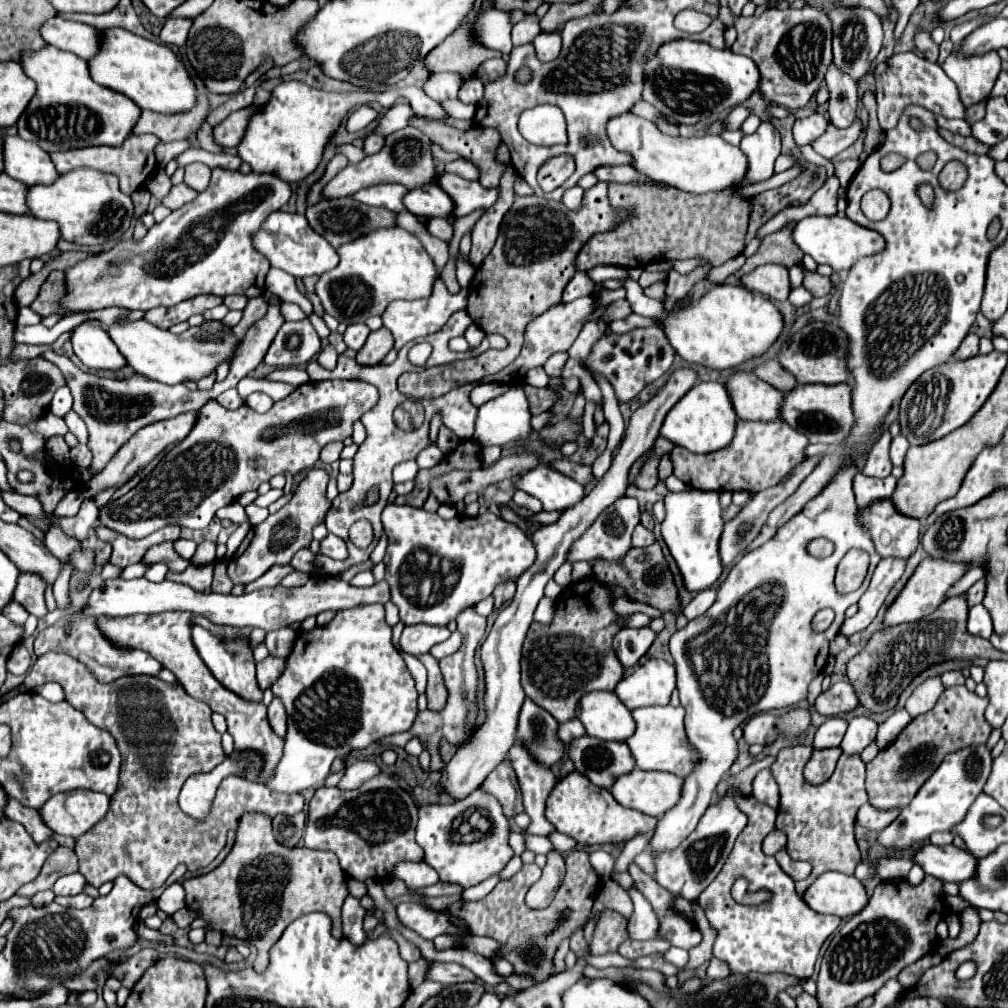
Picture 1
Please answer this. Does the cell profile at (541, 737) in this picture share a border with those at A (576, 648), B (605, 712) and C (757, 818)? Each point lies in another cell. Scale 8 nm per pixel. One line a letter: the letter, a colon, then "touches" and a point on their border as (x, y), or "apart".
A: touches (543, 708)
B: apart
C: apart

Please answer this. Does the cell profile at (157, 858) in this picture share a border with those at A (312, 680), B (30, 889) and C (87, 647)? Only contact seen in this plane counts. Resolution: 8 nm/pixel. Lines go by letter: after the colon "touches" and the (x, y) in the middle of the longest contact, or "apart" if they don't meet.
A: touches (280, 791)
B: touches (77, 858)
C: touches (90, 671)

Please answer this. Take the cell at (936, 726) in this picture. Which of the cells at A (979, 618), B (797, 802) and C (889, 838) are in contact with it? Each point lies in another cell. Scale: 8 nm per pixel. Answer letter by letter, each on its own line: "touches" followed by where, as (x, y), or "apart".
A: apart
B: touches (864, 783)
C: touches (938, 766)

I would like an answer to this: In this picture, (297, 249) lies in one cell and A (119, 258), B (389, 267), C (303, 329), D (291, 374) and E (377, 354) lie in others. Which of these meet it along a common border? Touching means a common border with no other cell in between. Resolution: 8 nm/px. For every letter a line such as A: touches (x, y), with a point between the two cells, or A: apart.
A: touches (255, 232)
B: touches (335, 266)
C: apart
D: apart
E: apart

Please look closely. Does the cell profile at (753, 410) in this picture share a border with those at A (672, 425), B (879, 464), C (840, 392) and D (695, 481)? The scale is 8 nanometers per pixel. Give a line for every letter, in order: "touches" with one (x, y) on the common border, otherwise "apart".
A: touches (730, 400)
B: apart
C: touches (780, 405)
D: touches (758, 420)

